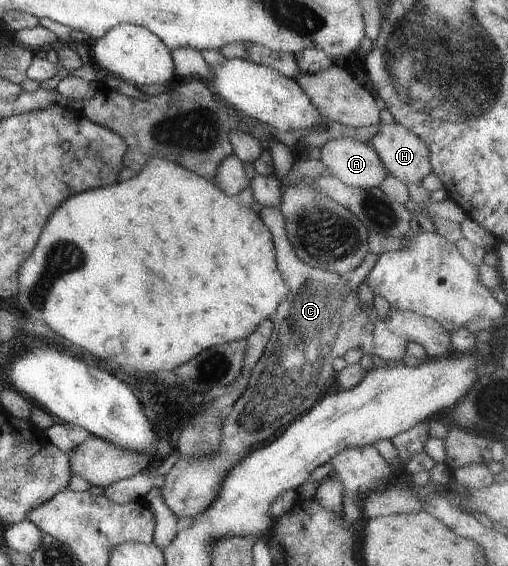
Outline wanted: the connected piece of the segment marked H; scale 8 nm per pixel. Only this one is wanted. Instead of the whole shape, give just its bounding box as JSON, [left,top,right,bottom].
[368,123,432,185]

